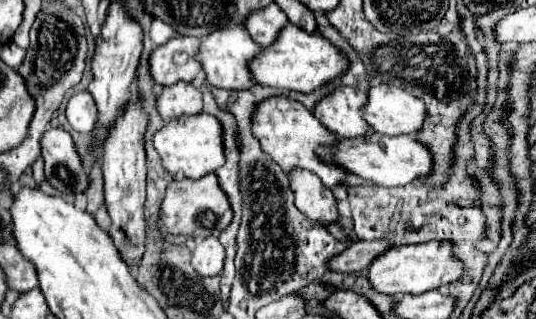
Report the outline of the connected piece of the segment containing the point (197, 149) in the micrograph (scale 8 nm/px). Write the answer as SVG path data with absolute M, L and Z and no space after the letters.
M194 114L194 116L180 116L164 124L152 138L156 152L160 154L162 168L170 172L174 178L192 178L198 180L218 166L224 164L224 148L222 148L222 126L210 114Z

